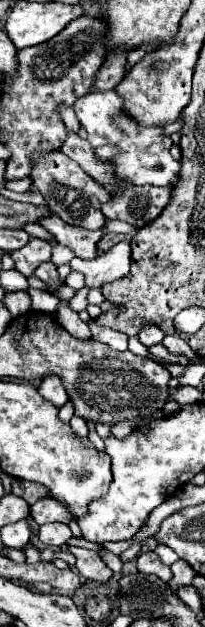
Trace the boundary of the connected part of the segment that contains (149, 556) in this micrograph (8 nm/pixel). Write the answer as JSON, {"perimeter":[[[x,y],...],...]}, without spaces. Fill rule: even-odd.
{"perimeter":[[[145,551],[145,553],[141,553],[141,555],[137,557],[137,569],[139,569],[141,573],[145,573],[145,575],[157,575],[157,577],[167,579],[167,581],[173,577],[173,573],[169,571],[169,567],[161,563],[161,559],[157,557],[155,551]]]}

